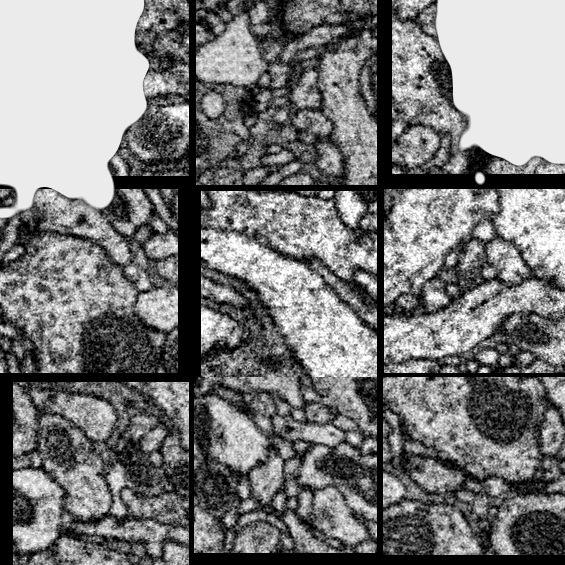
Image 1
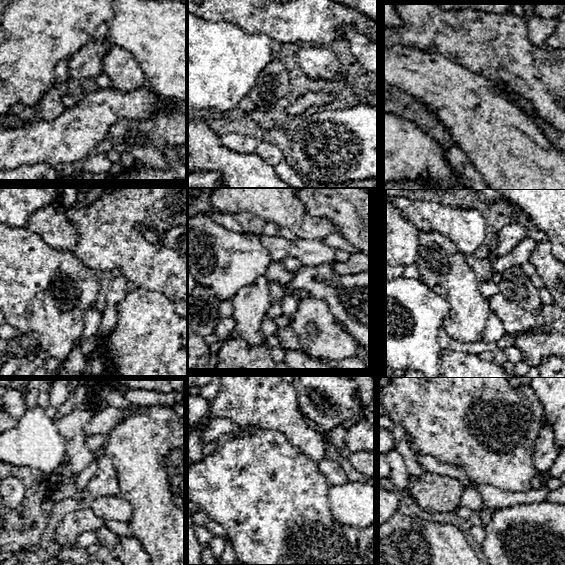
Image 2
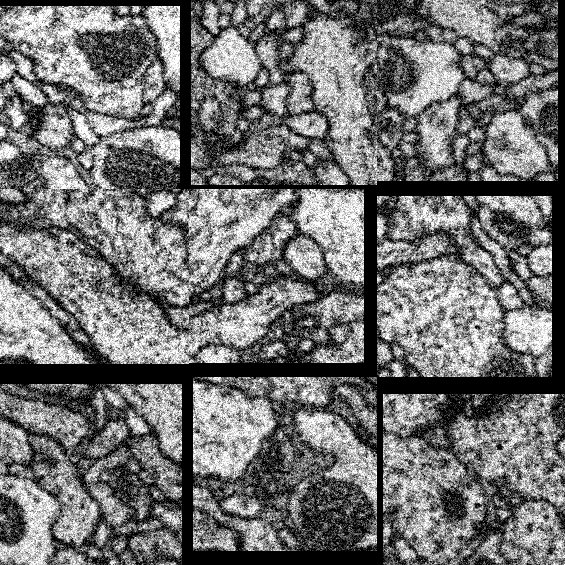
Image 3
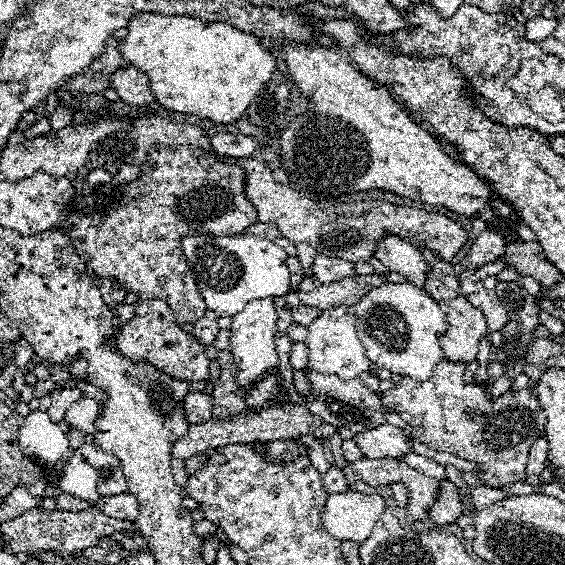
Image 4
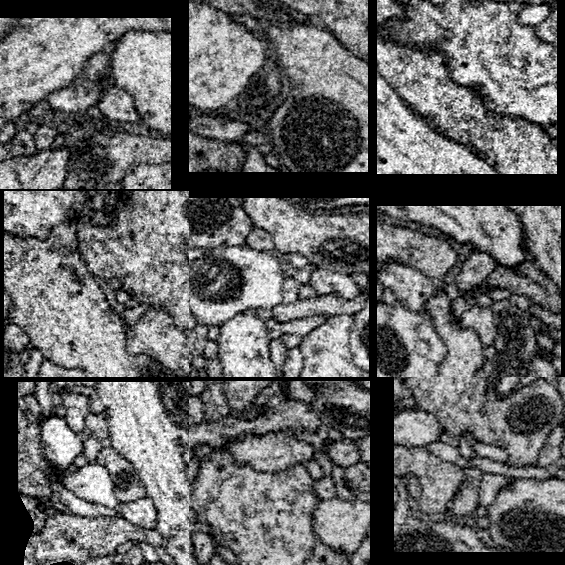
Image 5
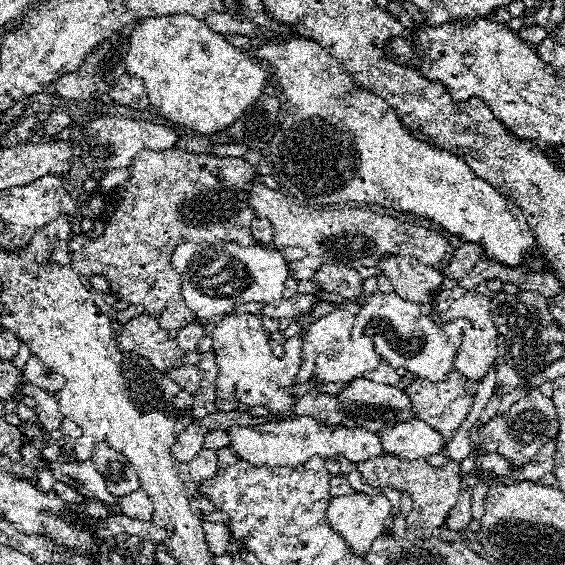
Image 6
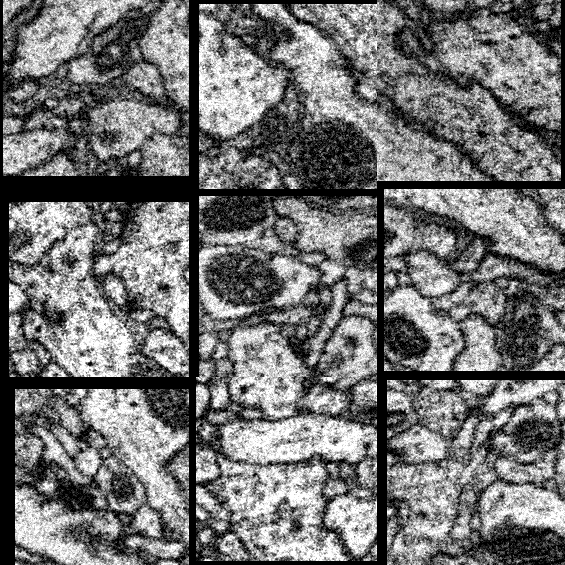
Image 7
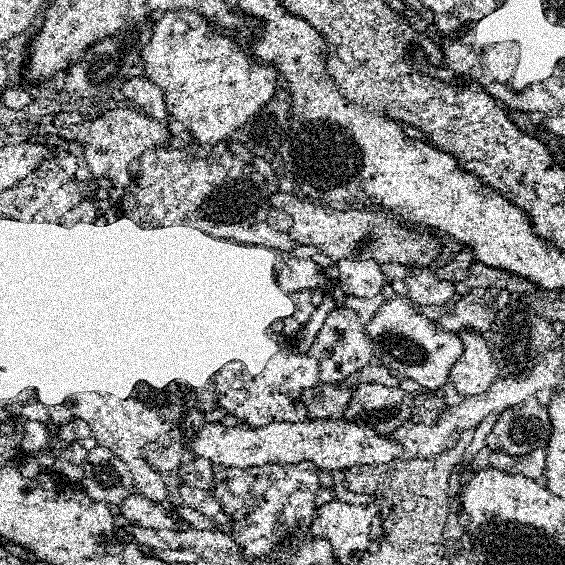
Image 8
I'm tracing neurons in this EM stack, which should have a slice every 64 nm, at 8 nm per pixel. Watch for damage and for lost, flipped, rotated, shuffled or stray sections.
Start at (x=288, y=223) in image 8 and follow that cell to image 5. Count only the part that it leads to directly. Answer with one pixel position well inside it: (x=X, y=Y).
(x=260, y=240)

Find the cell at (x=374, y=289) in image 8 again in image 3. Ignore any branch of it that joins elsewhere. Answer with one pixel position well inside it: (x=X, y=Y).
(x=506, y=72)

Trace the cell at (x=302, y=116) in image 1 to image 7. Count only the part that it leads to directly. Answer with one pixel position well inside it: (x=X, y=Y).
(x=150, y=523)

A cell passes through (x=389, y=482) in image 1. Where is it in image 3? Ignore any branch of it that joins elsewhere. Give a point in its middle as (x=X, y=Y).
(x=533, y=331)

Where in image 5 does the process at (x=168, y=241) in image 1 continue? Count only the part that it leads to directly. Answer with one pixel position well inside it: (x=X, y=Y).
(x=416, y=428)

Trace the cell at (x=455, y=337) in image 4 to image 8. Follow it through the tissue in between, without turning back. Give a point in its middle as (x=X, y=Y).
(x=476, y=370)

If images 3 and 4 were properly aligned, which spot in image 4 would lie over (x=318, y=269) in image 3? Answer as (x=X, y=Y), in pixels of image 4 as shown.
(x=143, y=95)

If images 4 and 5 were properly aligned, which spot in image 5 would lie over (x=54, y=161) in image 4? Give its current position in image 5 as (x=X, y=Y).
(x=36, y=178)

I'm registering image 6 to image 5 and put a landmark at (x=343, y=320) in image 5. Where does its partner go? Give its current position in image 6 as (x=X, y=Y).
(x=342, y=313)

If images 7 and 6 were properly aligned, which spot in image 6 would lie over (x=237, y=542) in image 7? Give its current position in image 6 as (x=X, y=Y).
(x=238, y=543)

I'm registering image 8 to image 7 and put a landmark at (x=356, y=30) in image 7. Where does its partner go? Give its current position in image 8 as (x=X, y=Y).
(x=346, y=26)

